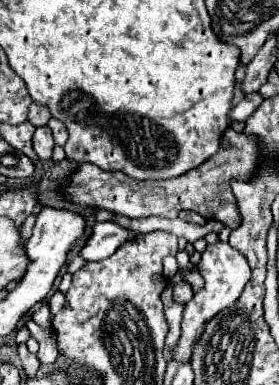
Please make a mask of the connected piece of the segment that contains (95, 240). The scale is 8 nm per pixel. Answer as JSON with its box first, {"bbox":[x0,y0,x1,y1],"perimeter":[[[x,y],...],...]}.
{"bbox":[81,223,141,261],"perimeter":[[[95,223],[93,235],[89,237],[87,245],[81,249],[81,257],[87,261],[101,261],[109,255],[113,255],[121,245],[125,245],[131,239],[141,237],[139,231],[127,229],[119,223]]]}

